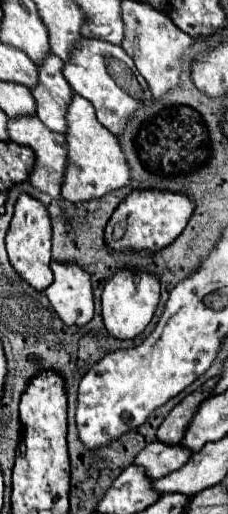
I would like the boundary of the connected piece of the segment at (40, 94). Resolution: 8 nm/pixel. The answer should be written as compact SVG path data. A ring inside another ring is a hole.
M50 55L46 61L38 67L40 83L36 89L32 89L32 95L36 99L36 111L38 119L56 133L66 135L68 123L66 123L66 109L74 97L72 87L62 75L64 61L60 57Z

